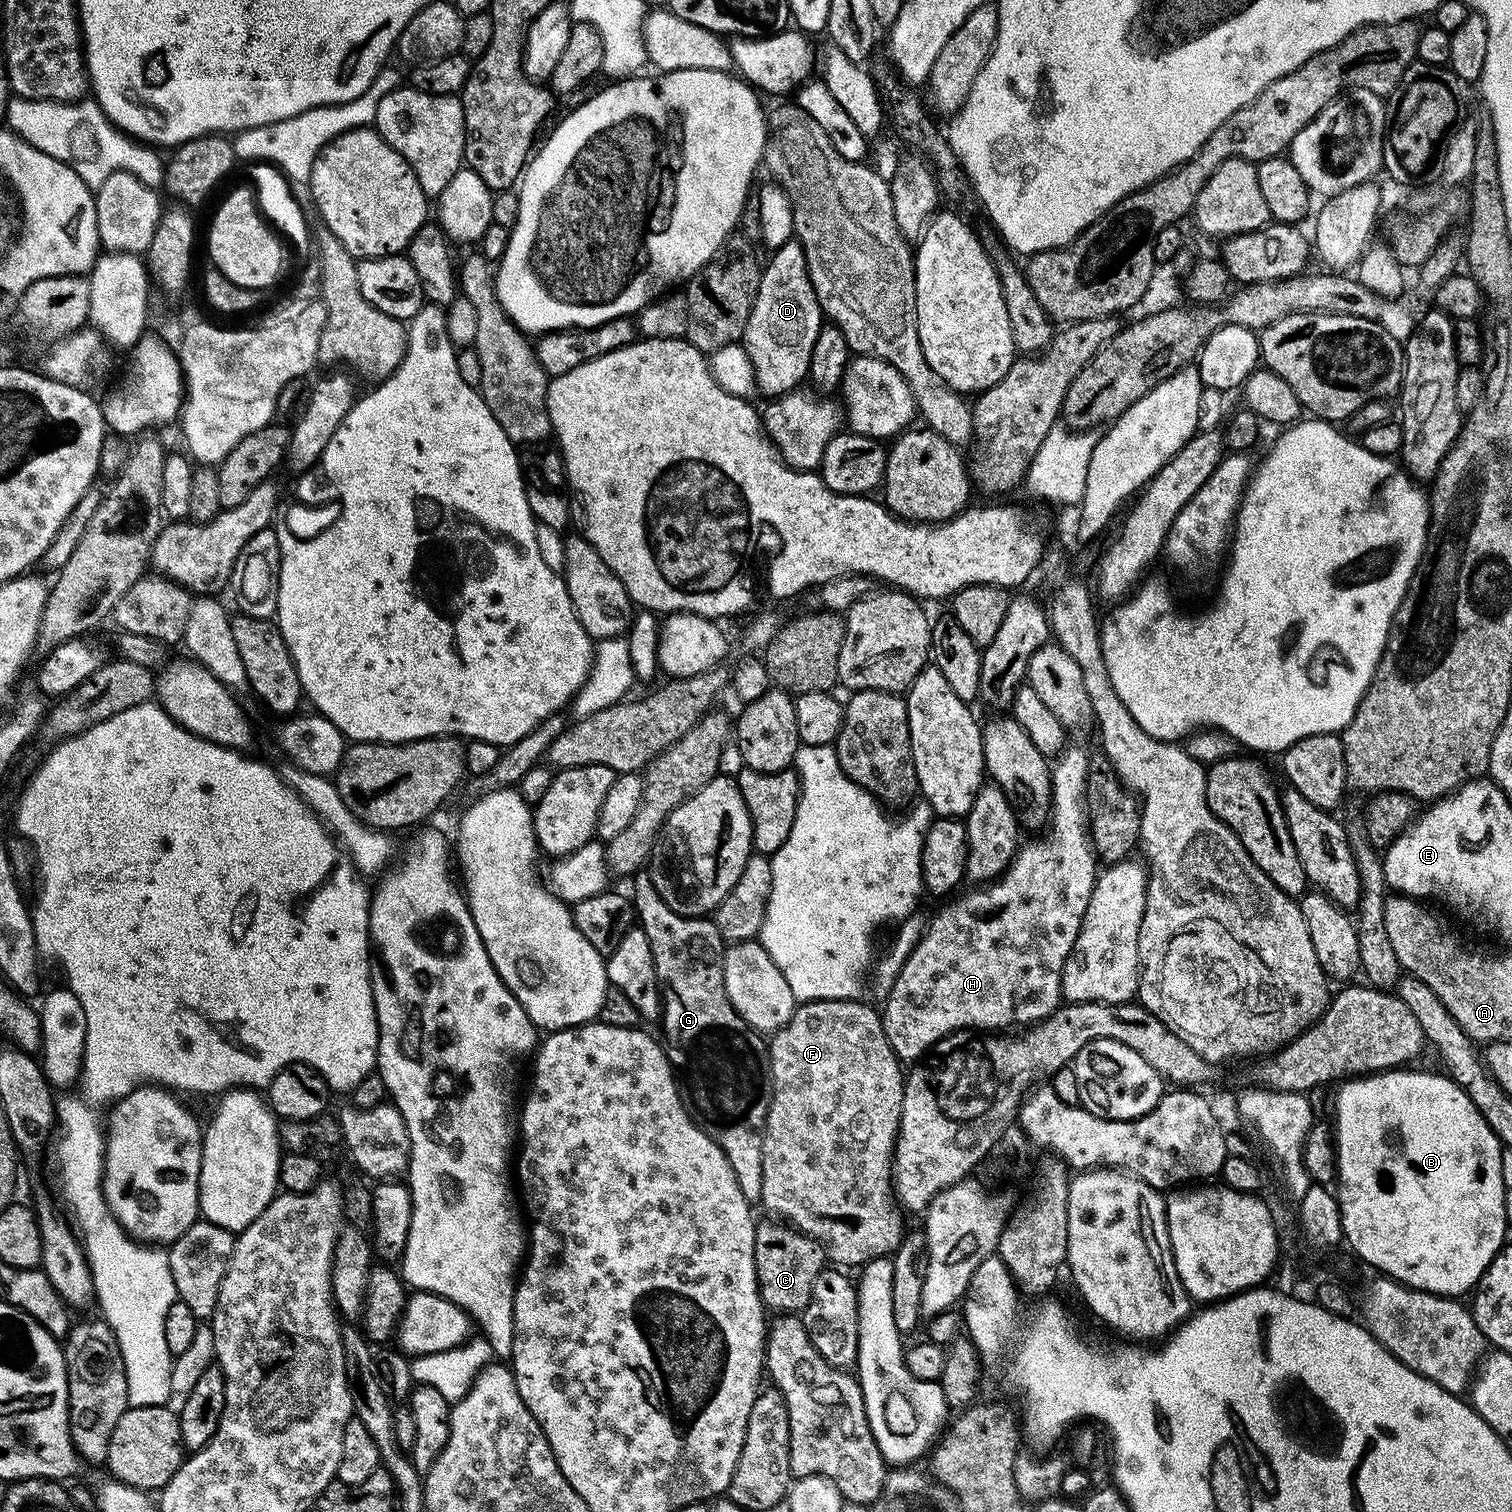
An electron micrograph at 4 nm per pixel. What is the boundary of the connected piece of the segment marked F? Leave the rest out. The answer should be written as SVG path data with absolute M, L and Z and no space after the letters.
M863 999L805 1000L797 1003L790 1022L786 1022L786 1026L782 1026L777 1032L771 1033L767 1041L768 1073L772 1075L772 1097L770 1110L766 1114L762 1142L762 1194L759 1203L764 1204L765 1210L768 1211L766 1213L812 1236L824 1248L827 1259L836 1266L865 1265L879 1256L891 1257L906 1235L905 1213L892 1187L892 1155L896 1153L896 1131L900 1128L906 1072L886 1038L881 1013L877 1009L875 1012L870 1005L864 1003Z

